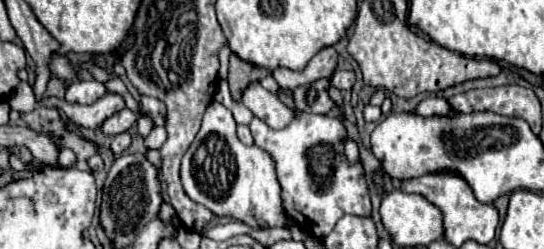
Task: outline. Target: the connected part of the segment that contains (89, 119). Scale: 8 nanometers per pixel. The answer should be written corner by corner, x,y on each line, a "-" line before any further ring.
108,93
102,99
98,99
92,105
78,105
78,103
60,103
60,109
64,111
66,119
78,127
86,127
86,129
96,129
100,127
110,115
114,115
116,111
124,109
124,99
116,93

